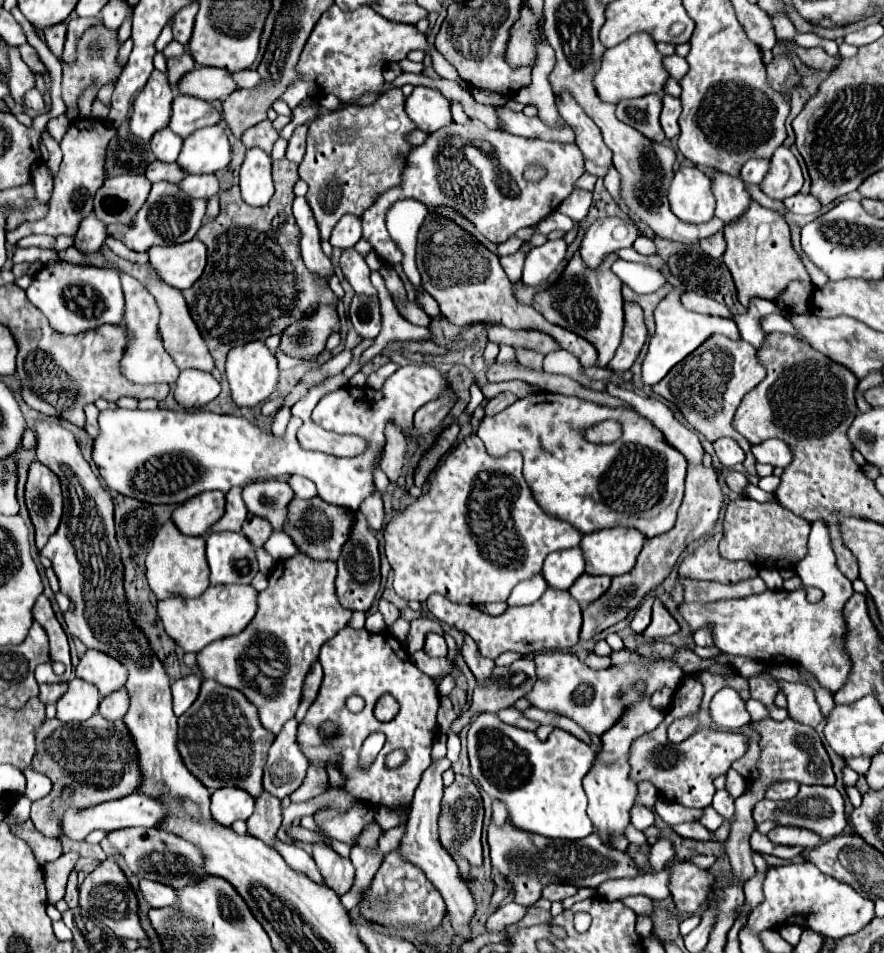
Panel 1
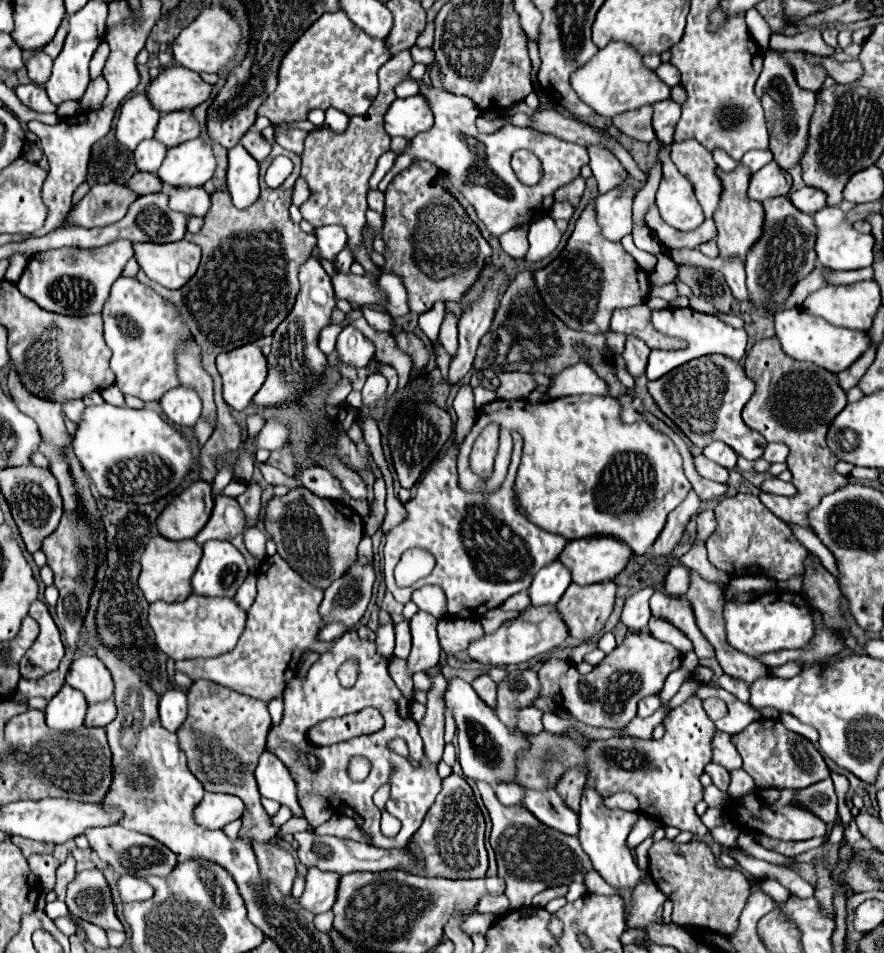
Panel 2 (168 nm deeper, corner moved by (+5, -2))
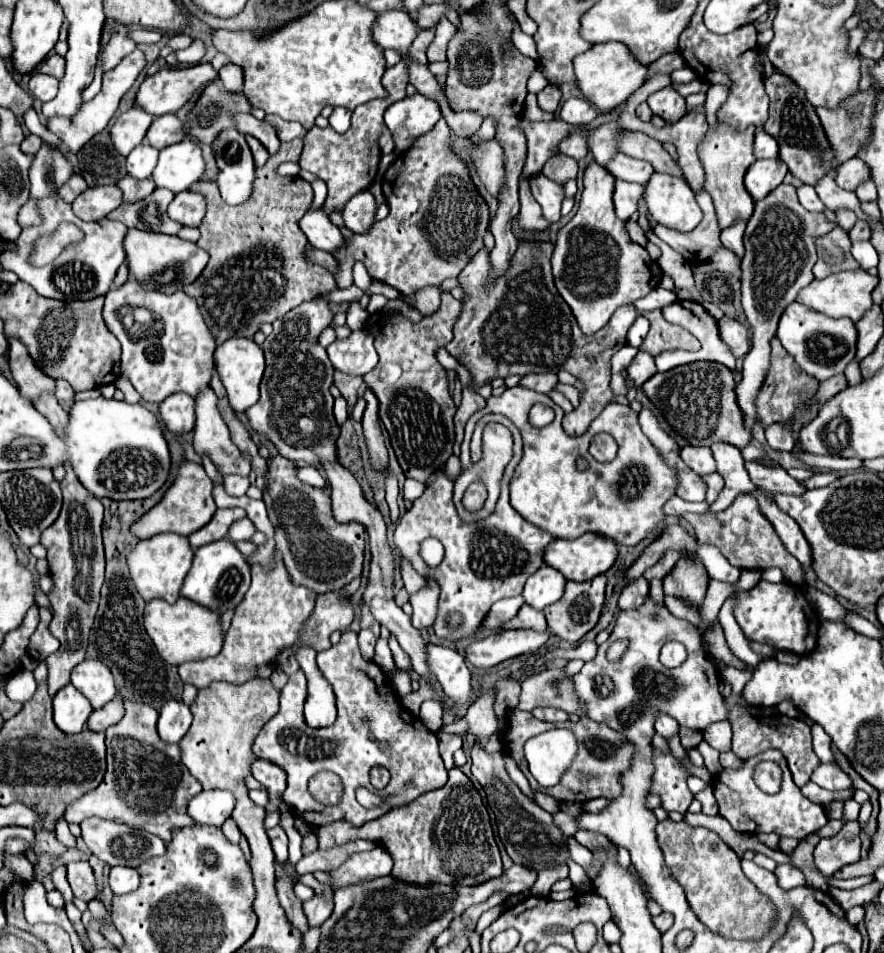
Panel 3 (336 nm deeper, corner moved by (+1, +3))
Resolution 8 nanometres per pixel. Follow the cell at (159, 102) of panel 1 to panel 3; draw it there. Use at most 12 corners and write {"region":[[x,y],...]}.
{"region":[[138,107],[122,113],[110,129],[116,151],[126,157],[152,119]]}

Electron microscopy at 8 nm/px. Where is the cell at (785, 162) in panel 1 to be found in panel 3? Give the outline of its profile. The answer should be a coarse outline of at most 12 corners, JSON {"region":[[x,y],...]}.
{"region":[[758,159],[744,175],[744,187],[758,201],[782,183],[782,159]]}

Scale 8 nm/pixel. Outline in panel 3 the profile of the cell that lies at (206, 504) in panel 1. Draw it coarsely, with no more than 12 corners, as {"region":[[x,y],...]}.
{"region":[[184,461],[164,497],[130,527],[188,537],[218,509],[202,465]]}

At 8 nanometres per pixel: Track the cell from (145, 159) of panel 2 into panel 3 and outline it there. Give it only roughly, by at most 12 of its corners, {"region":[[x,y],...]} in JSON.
{"region":[[140,143],[126,157],[126,171],[146,179],[158,161],[158,149]]}

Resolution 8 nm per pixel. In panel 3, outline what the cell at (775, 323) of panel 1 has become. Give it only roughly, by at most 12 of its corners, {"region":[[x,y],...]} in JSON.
{"region":[[657,237],[662,253],[660,269],[672,277],[678,289],[690,289],[702,303],[693,272],[682,255]]}

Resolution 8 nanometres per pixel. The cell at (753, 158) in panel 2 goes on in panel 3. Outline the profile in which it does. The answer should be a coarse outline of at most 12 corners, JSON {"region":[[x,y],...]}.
{"region":[[758,129],[754,141],[756,159],[778,157],[778,143]]}

